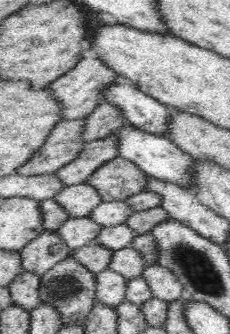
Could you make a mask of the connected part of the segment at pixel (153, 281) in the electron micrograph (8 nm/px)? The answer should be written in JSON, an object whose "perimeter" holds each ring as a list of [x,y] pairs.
{"perimeter":[[[156,263],[146,267],[141,276],[150,286],[150,292],[154,298],[169,302],[178,300],[183,294],[183,285],[178,277],[164,266]]]}

